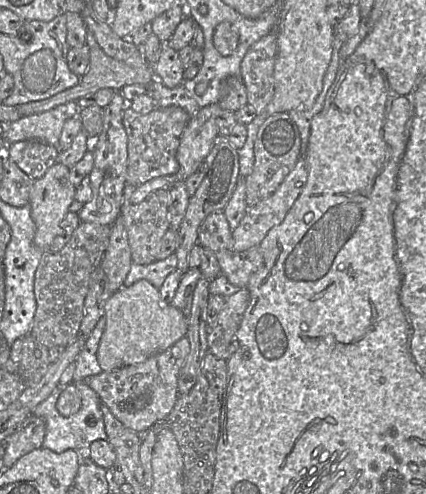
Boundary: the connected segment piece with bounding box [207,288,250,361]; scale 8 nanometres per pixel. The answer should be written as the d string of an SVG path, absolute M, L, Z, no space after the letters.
M247 288L226 297L223 309L218 315L215 327L208 327L209 352L218 358L228 360L237 350L236 332L249 305L250 294Z

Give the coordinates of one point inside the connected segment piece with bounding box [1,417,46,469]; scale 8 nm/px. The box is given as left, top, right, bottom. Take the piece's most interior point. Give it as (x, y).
(30, 436)

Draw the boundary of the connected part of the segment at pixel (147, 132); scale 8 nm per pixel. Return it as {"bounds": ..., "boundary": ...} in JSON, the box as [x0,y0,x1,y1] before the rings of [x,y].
{"bounds":[123,104,191,187],"boundary":[[[129,104],[123,112],[123,126],[127,134],[126,184],[135,187],[160,176],[174,175],[179,170],[176,159],[180,137],[191,116],[179,106],[157,107],[147,114],[139,114]]]}

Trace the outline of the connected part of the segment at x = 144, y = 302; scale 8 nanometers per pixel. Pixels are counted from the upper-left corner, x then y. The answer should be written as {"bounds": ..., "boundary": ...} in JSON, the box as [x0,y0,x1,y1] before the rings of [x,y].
{"bounds":[97,279,188,371],"boundary":[[[145,279],[114,292],[105,304],[104,316],[106,325],[97,351],[103,371],[144,362],[186,337],[188,331],[188,318],[179,309],[165,303],[159,289]]]}

